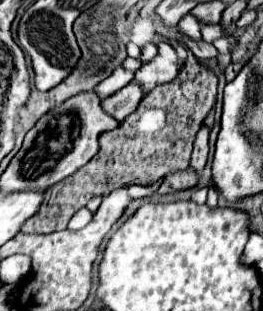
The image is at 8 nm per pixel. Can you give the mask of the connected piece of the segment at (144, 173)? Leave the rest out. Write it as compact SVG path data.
M187 48L187 60L181 66L177 78L169 84L155 86L143 96L139 108L133 114L129 114L115 130L105 132L99 140L99 152L83 168L67 176L67 180L61 180L45 192L45 200L39 212L23 224L21 232L51 234L65 230L71 216L81 210L93 196L107 196L109 192L131 184L147 186L163 180L163 176L171 172L185 170L189 166L195 134L215 106L217 82L219 80L215 72L203 66Z

